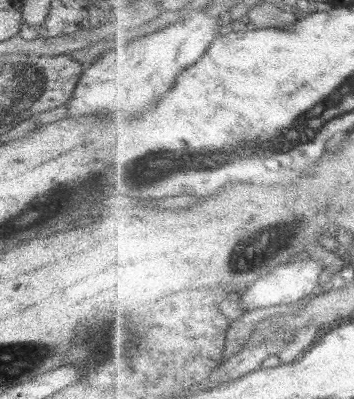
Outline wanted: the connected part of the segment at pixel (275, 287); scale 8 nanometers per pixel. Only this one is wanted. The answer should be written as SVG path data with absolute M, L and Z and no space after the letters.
M301 257L298 263L276 267L268 277L248 289L242 303L246 309L290 305L303 301L321 286L325 268L317 257Z

